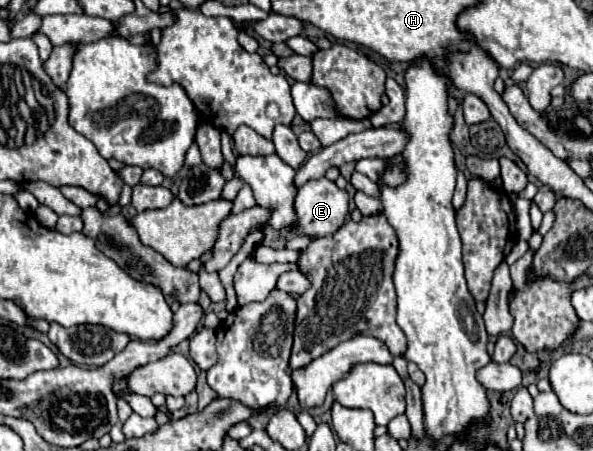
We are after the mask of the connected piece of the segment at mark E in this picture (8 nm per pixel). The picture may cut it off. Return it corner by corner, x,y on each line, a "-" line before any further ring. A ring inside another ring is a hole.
328,178
310,180
302,188
298,188
298,194
294,198
294,212
298,220
288,228
294,236
312,236
312,238
328,236
334,234
348,216
348,194

